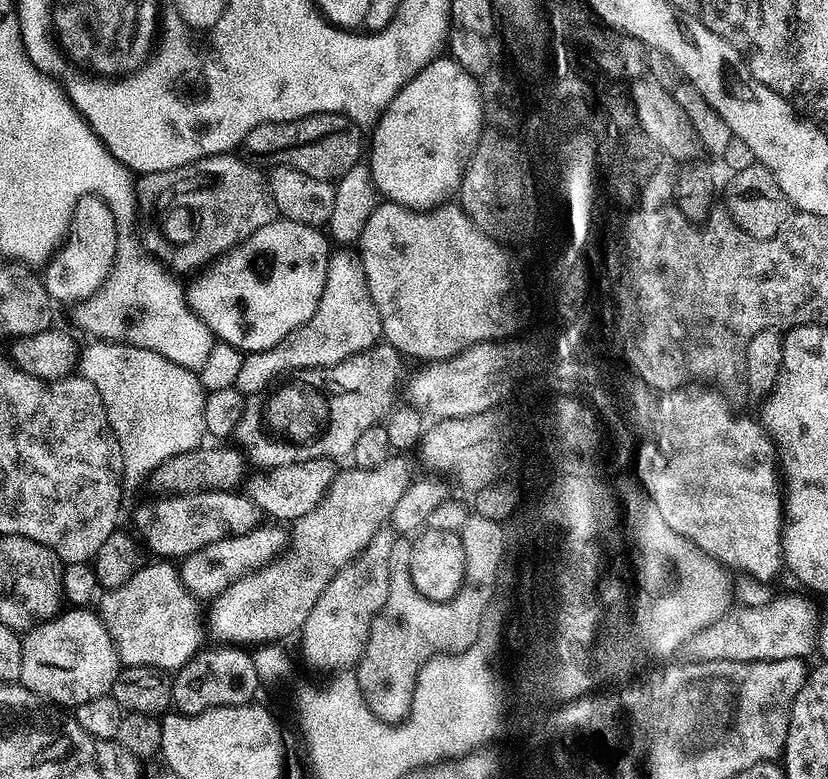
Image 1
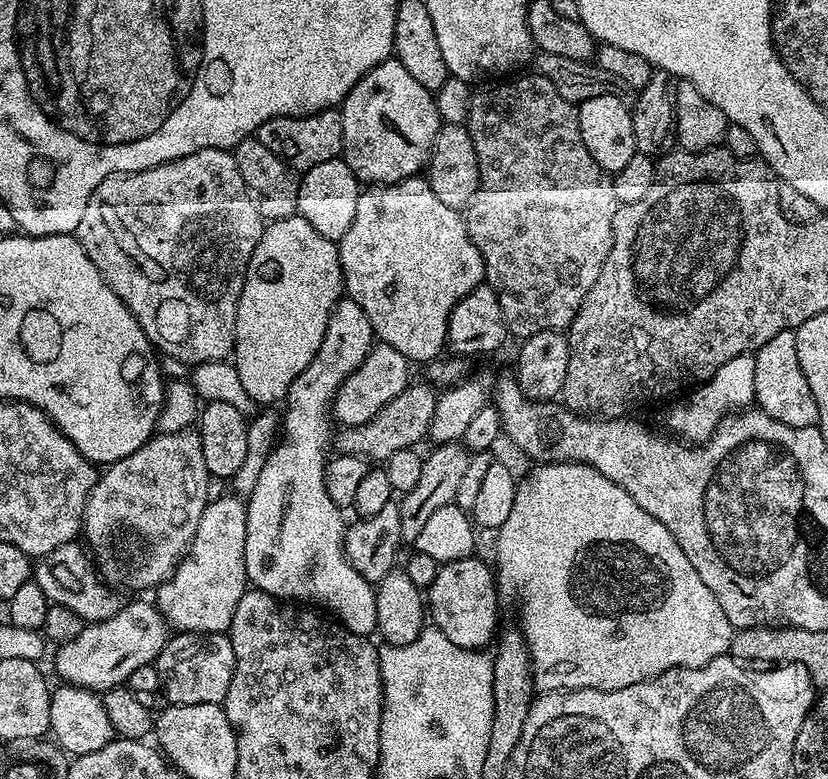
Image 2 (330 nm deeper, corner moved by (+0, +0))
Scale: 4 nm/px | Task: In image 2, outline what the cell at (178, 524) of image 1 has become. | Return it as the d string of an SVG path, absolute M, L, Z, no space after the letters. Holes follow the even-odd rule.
M76 542L58 546L58 550L54 550L49 556L39 557L34 564L34 579L38 586L42 586L42 594L46 594L51 603L74 610L74 614L78 614L81 620L89 624L114 618L114 614L118 614L122 606L121 593L105 584L93 571L89 553Z

